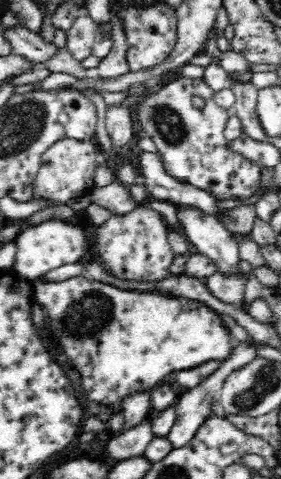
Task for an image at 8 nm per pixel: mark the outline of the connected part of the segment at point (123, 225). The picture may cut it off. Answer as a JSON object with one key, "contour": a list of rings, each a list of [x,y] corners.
{"contour":[[[140,204],[126,215],[113,214],[108,221],[94,228],[94,247],[102,265],[120,279],[134,281],[162,281],[168,277],[168,265],[174,252],[168,244],[169,228],[153,209]]]}

